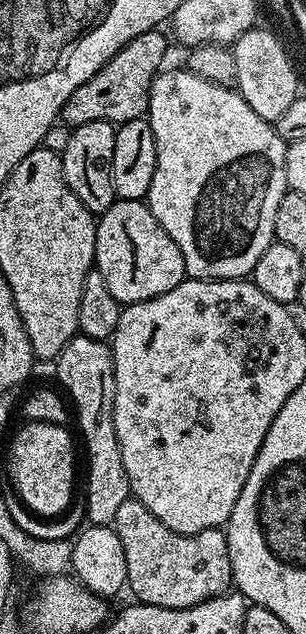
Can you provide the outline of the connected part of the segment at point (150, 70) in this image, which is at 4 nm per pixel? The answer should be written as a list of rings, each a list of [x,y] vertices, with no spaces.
[[[161,29],[149,30],[128,40],[128,44],[124,44],[124,48],[120,48],[120,52],[116,52],[116,56],[112,56],[112,60],[108,60],[108,64],[104,64],[104,68],[100,68],[100,72],[96,72],[96,76],[92,76],[92,80],[80,84],[80,88],[76,88],[76,92],[72,92],[72,96],[68,96],[60,115],[61,121],[73,128],[93,122],[121,124],[133,118],[143,117],[150,108],[150,89],[154,79],[163,69],[162,61],[166,58],[166,38],[162,33]]]

